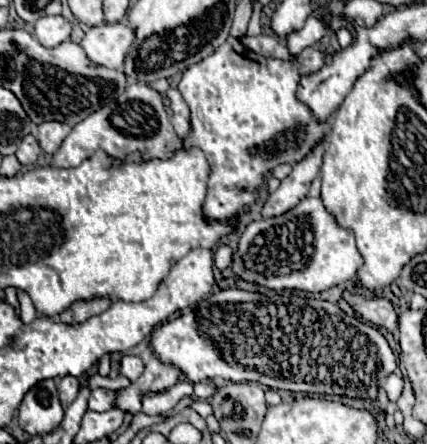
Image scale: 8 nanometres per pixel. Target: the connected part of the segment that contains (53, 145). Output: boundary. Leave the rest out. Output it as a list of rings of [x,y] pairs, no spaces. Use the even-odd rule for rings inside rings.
[[[55,122],[41,124],[37,128],[37,140],[47,154],[55,154],[63,144],[63,140],[69,136],[69,132],[71,128],[67,124],[55,124]]]

